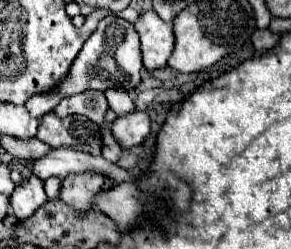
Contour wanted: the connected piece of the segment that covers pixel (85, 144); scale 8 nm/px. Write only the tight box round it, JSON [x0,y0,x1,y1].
[37,114,103,156]

